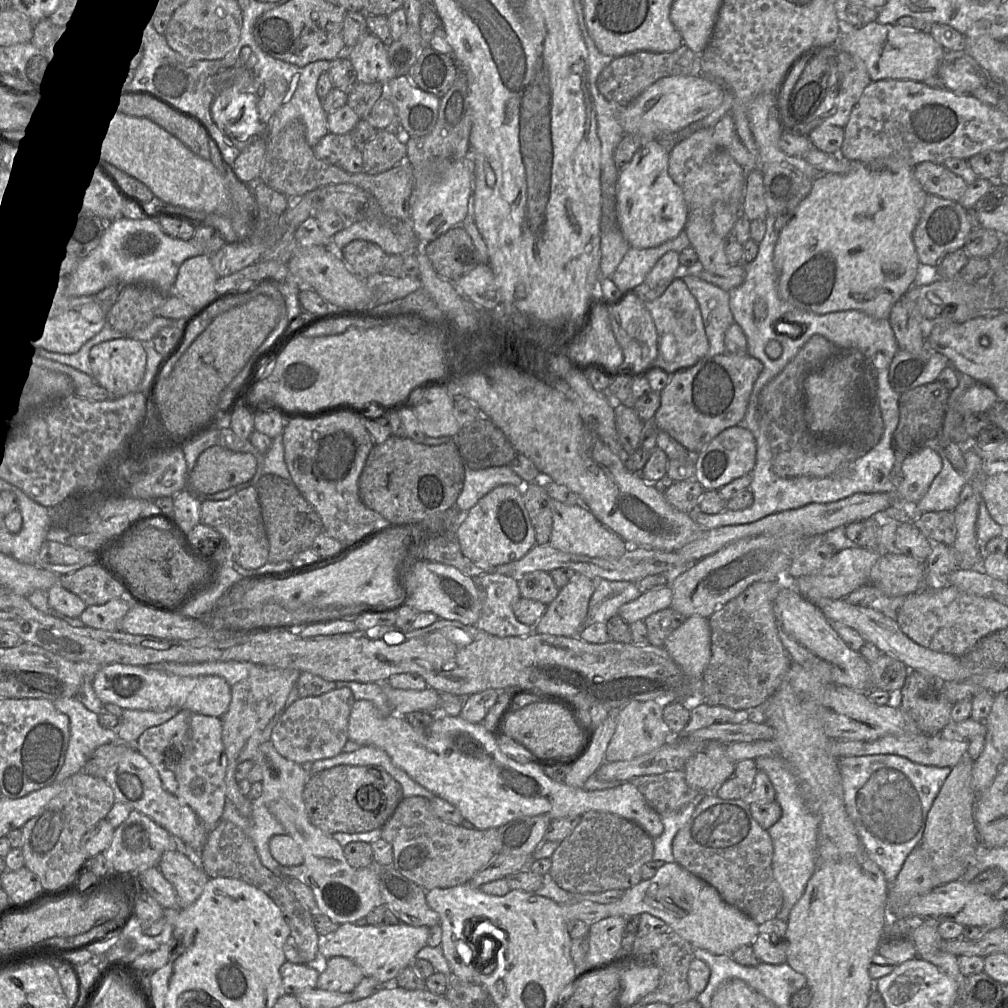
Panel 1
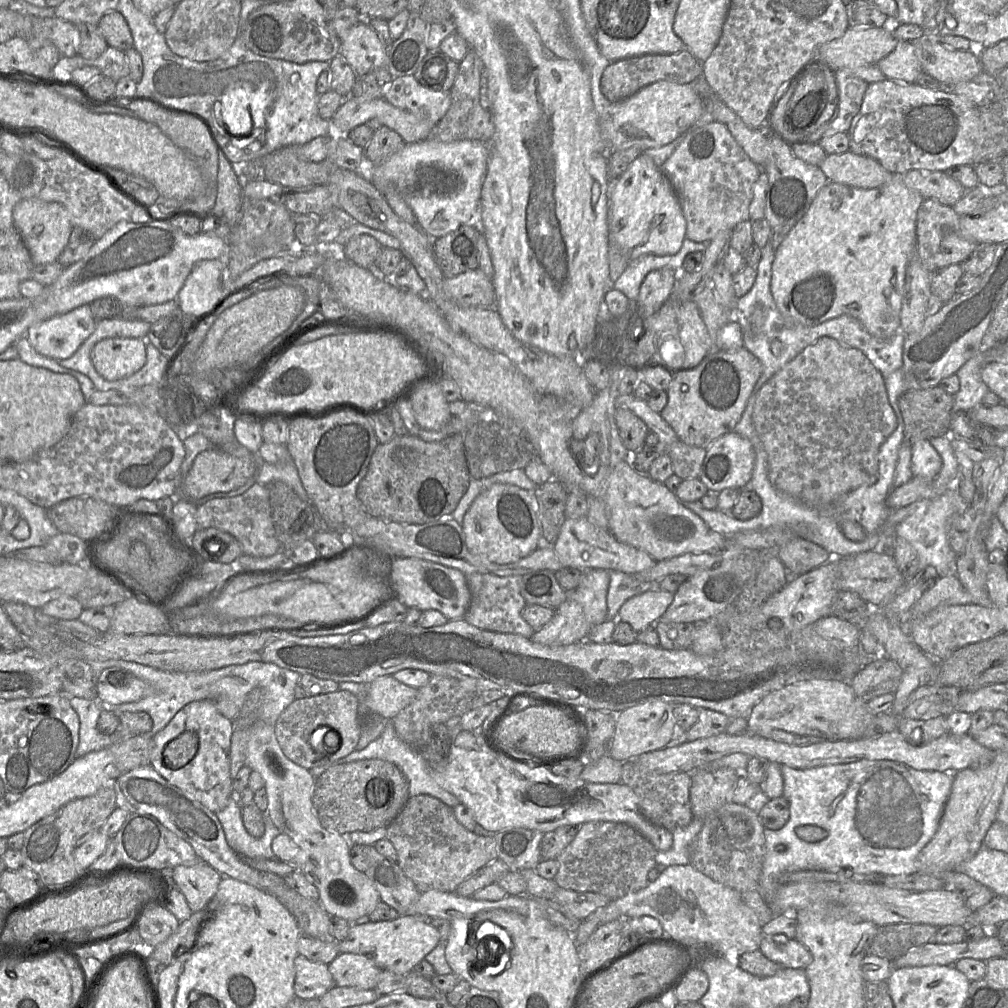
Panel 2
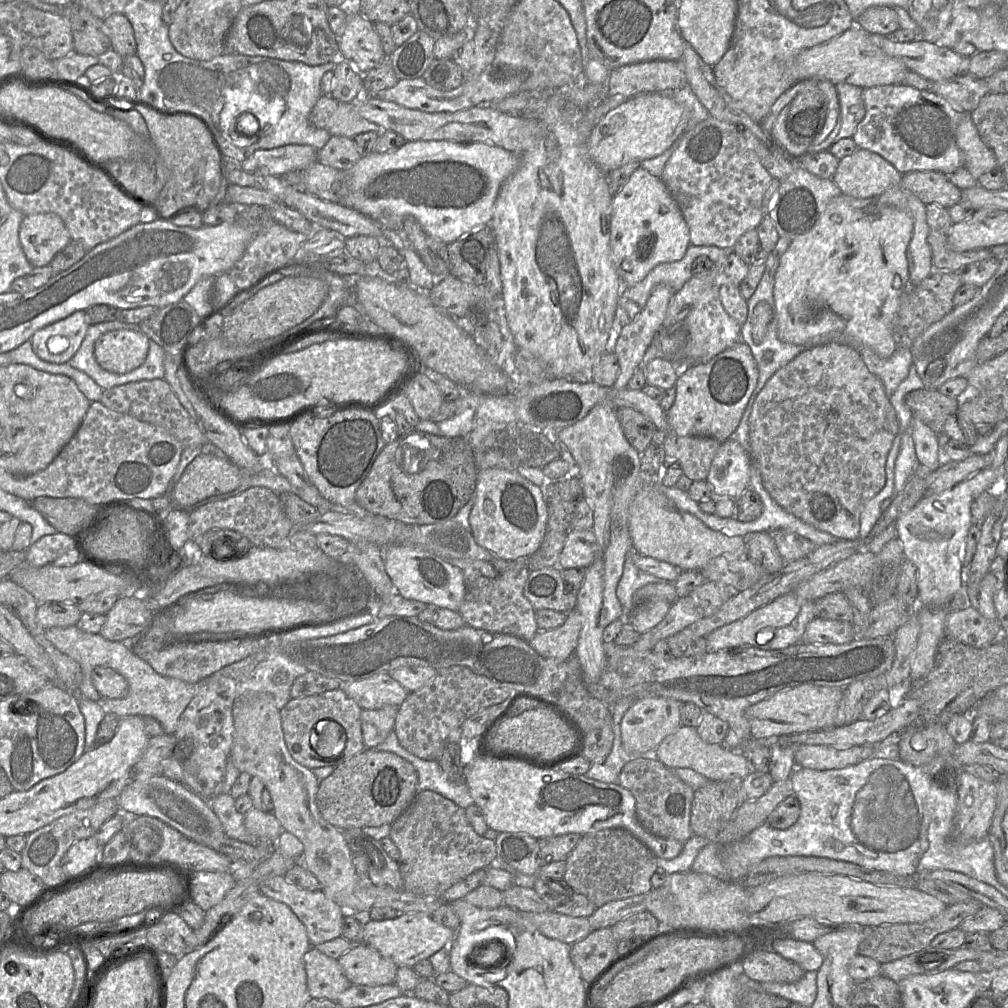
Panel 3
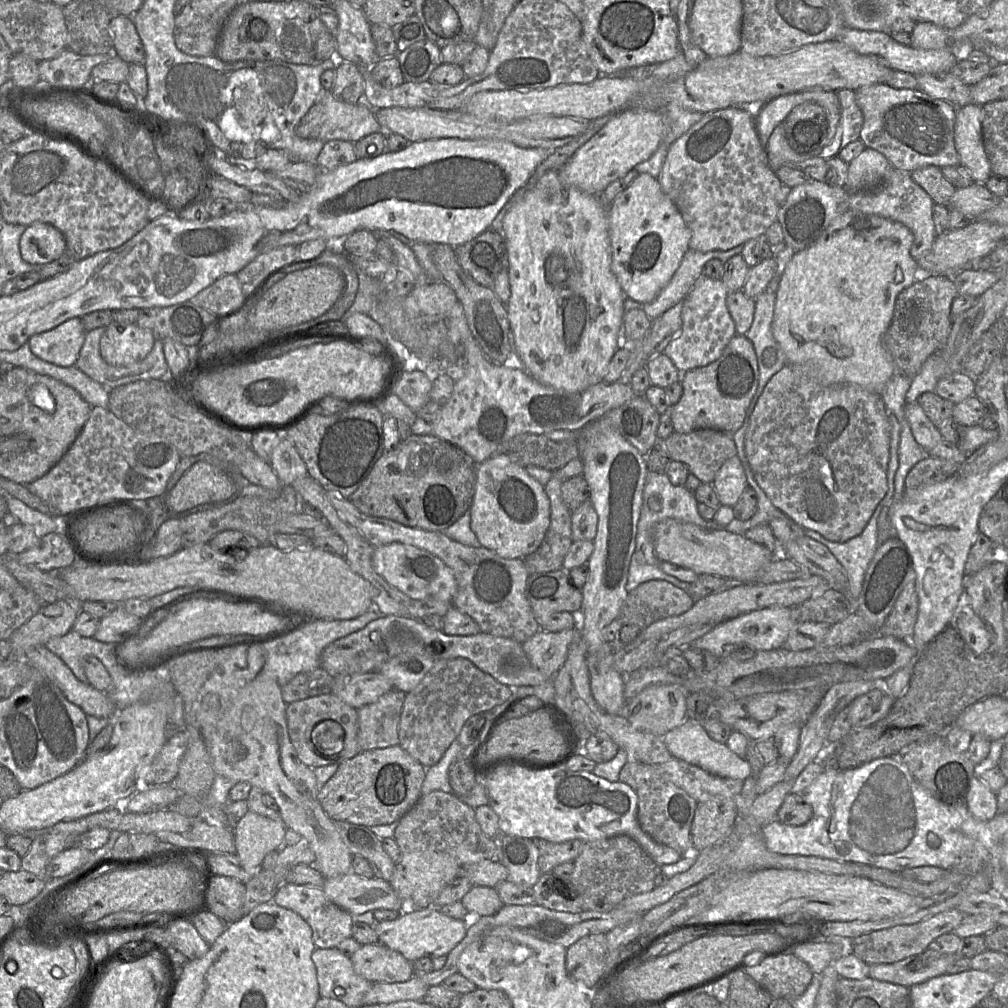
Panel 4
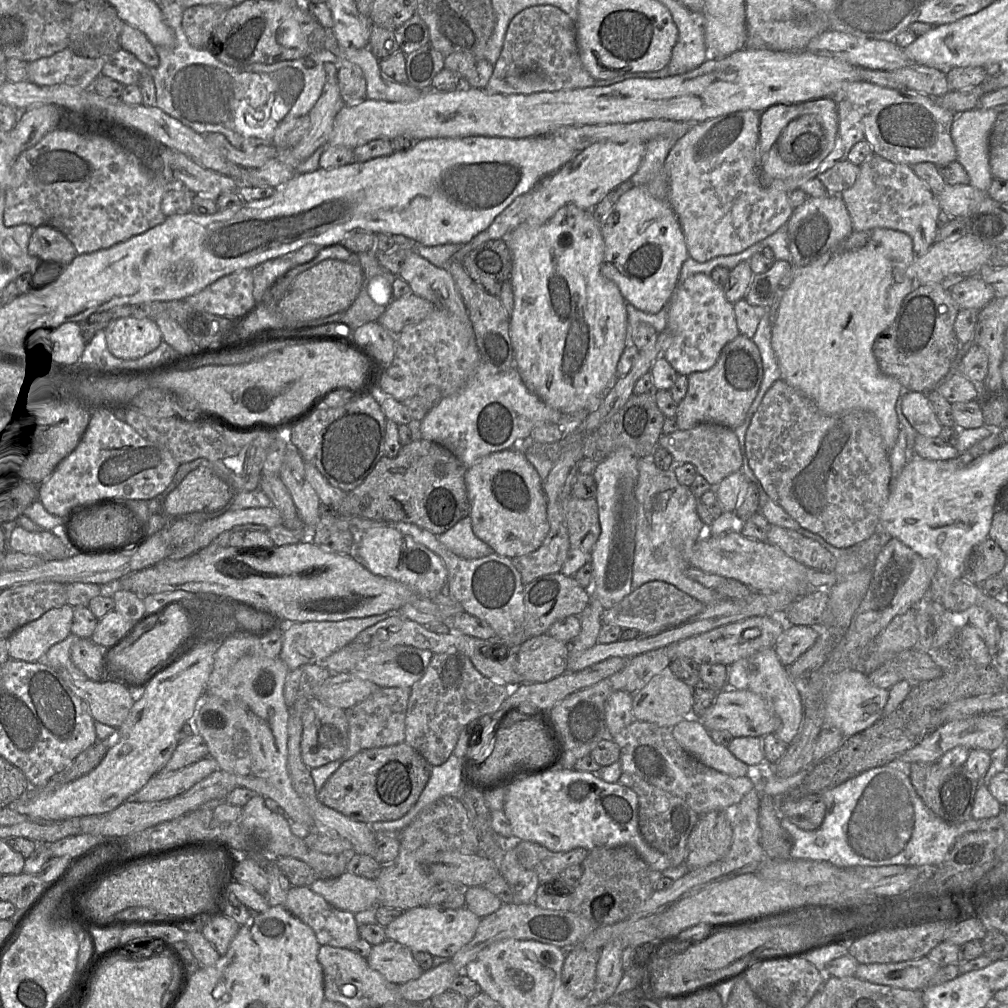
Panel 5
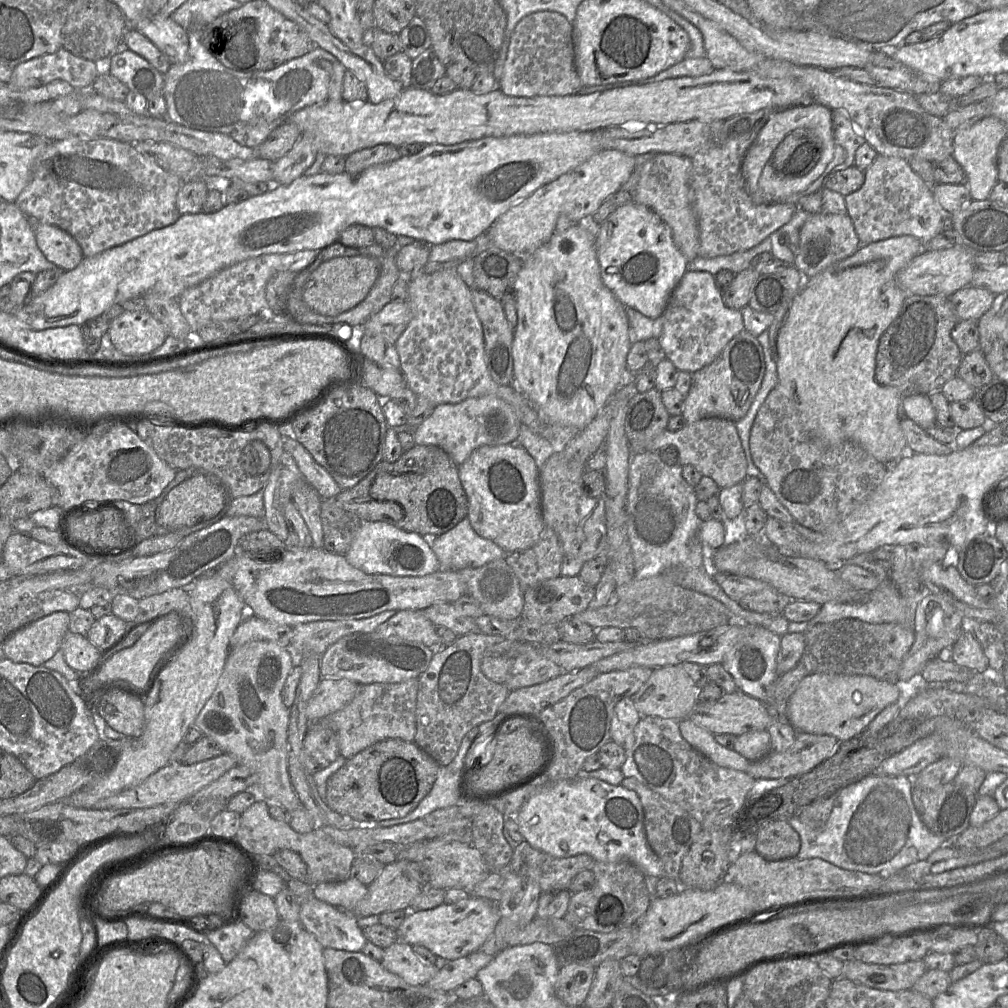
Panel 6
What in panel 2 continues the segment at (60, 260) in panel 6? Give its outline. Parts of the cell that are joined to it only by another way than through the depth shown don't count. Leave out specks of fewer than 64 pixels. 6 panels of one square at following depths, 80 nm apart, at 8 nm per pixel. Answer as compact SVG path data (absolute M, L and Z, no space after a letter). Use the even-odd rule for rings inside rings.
M23 198L13 209L14 227L27 247L35 266L51 264L68 244L73 224L68 210L60 203Z

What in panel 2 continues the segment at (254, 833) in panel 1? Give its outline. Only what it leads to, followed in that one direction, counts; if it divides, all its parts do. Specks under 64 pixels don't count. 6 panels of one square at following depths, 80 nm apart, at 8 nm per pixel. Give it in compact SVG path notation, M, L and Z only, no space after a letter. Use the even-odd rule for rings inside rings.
M235 794L229 798L226 807L216 813L228 844L244 859L265 858L272 859L272 841L282 833L266 813L262 813L264 820L264 834L256 838L249 834L244 826L240 803Z

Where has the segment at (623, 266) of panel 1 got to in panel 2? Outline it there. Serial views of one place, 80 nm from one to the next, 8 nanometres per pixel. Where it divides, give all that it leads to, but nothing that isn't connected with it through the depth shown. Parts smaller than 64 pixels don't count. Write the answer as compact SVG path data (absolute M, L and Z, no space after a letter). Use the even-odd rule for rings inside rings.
M685 237L680 250L673 255L644 254L627 263L626 268L614 283L614 287L624 293L632 303L638 299L645 276L652 270L669 268L680 272L686 255L692 252L704 253L708 242L696 242Z

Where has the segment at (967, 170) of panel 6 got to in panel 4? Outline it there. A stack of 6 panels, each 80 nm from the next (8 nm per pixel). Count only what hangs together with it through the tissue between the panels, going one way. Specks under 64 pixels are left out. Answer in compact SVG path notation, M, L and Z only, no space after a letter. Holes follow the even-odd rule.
M968 104L958 108L954 124L954 145L960 165L970 173L973 182L985 185L991 169L983 143L982 106Z

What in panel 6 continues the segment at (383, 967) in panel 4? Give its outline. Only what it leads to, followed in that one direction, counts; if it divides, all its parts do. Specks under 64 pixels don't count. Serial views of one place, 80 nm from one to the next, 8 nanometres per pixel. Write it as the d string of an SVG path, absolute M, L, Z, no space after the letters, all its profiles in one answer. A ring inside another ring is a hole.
M398 941L384 949L382 966L412 986L427 985L438 973L434 964L424 963L413 950L412 945Z

